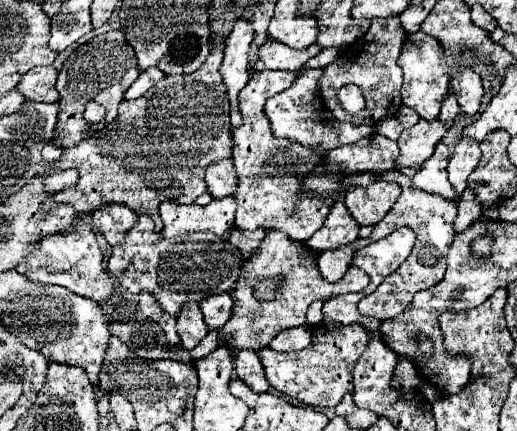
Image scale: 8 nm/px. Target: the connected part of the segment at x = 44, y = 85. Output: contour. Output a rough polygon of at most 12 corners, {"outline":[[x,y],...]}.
{"outline":[[37,66],[21,76],[17,92],[31,102],[57,102],[57,70]]}

